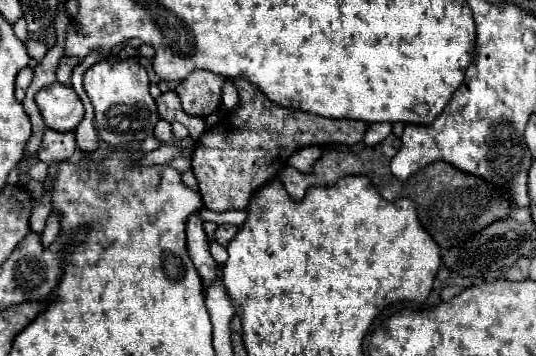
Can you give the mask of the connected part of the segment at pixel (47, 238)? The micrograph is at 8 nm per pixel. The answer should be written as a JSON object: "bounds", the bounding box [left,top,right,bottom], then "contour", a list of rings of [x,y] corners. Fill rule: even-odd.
{"bounds":[41,210,61,246],"contour":[[[55,210],[55,212],[51,212],[51,216],[49,216],[49,220],[47,220],[47,226],[45,226],[43,234],[41,234],[43,244],[45,244],[45,246],[49,246],[49,244],[57,238],[59,230],[61,230],[61,212],[59,212],[59,210]]]}

